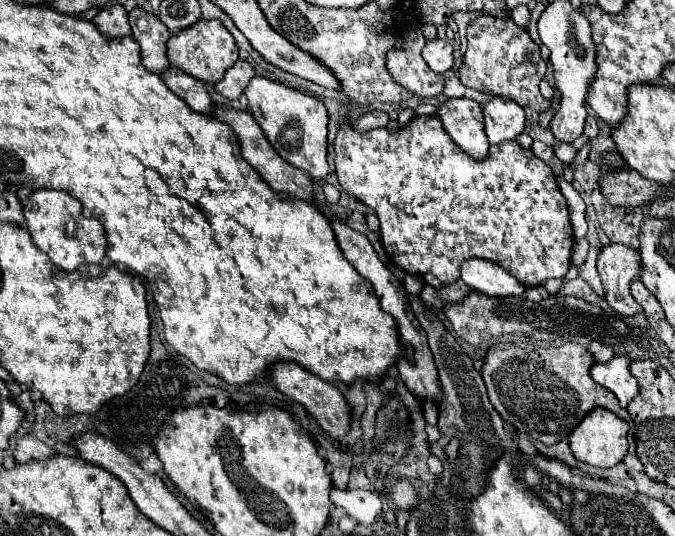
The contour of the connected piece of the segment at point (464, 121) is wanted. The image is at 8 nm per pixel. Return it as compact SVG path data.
M450 98L438 106L436 116L442 120L448 136L472 158L488 156L488 138L484 134L480 104L466 98Z

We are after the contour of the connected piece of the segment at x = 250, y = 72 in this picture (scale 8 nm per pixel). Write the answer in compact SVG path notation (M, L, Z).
M238 60L234 66L230 66L224 74L224 78L216 84L216 90L226 96L228 100L238 100L238 96L244 92L246 84L254 76L254 68L246 60Z

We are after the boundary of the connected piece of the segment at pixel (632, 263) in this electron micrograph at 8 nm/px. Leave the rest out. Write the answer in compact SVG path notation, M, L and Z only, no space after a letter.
M608 244L600 250L596 268L602 278L608 306L624 316L638 314L640 304L636 304L630 294L630 282L640 276L638 252L624 244Z

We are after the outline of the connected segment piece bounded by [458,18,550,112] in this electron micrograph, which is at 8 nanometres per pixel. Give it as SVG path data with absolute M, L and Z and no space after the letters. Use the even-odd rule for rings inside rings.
M480 18L470 22L468 48L458 70L464 86L490 92L492 96L506 96L520 106L544 112L550 106L550 102L538 90L544 72L546 62L540 58L540 48L534 42L512 42L512 34L496 34L496 22L480 22Z

